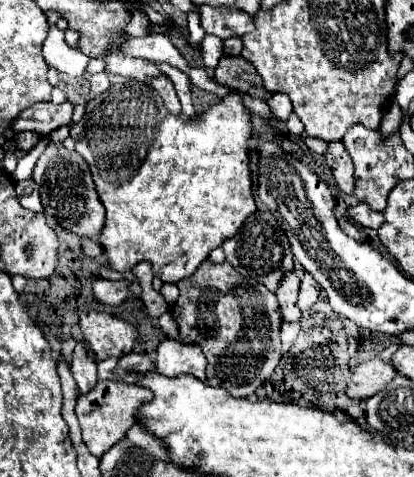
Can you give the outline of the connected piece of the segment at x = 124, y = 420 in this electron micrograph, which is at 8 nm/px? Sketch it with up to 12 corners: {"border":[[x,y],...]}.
{"border":[[98,381],[76,415],[94,457],[136,423],[150,389]]}

